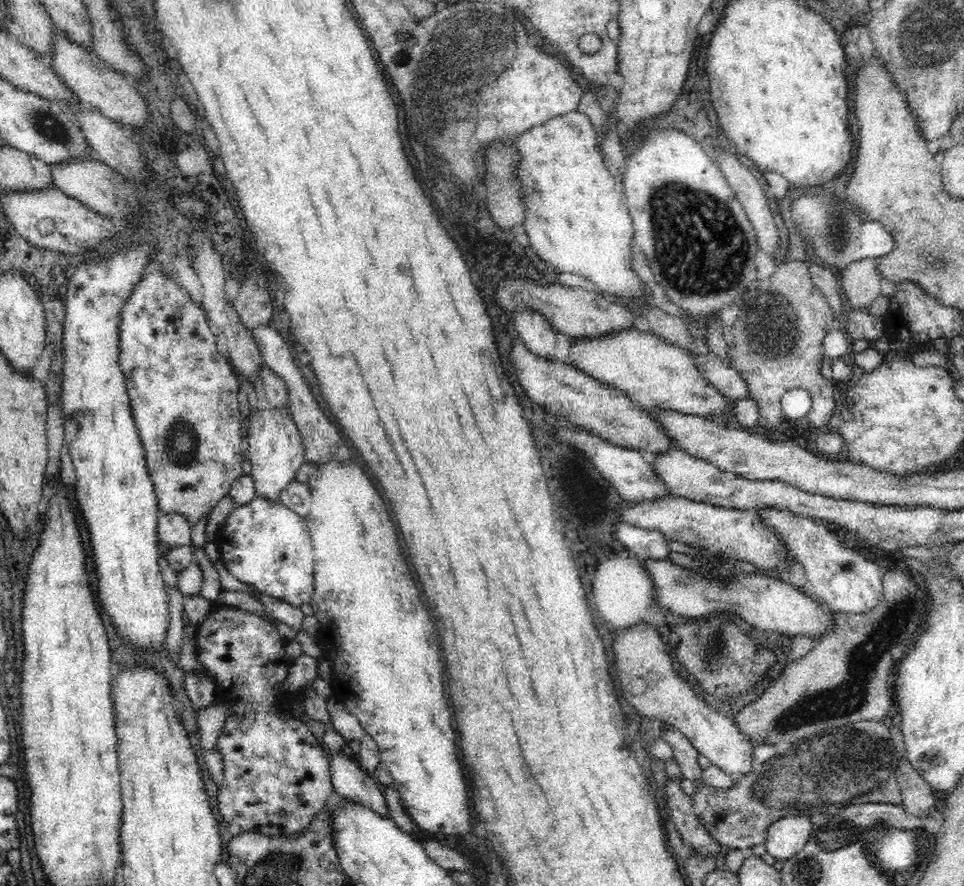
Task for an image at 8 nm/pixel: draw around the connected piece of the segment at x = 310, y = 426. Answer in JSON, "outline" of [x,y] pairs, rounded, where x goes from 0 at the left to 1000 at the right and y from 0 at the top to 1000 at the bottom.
{"outline":[[[276,366],[265,368],[260,376],[268,389],[272,407],[278,412],[282,420],[293,427],[299,439],[299,447],[301,447],[300,460],[314,497],[316,519],[327,523],[348,523],[353,518],[360,518],[365,515],[363,506],[359,503],[359,499],[353,493],[351,483],[346,482],[346,479],[338,471],[338,467],[327,451],[327,447],[324,446],[322,435],[317,431],[313,418],[305,409],[301,389],[293,380],[291,372]]]}

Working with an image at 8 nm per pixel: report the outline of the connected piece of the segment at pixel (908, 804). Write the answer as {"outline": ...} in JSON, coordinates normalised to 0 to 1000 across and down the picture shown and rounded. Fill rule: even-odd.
{"outline":[[[934,856],[929,868],[930,884],[935,892],[936,910],[950,922],[961,923],[973,909],[966,889],[941,857]]]}

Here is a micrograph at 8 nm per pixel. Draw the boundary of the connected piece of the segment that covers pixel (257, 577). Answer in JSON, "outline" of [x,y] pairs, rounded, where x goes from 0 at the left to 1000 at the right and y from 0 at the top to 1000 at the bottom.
{"outline":[[[265,560],[255,571],[242,573],[221,612],[227,619],[234,642],[247,656],[302,684],[312,685],[322,679],[327,626],[316,584],[293,568]]]}

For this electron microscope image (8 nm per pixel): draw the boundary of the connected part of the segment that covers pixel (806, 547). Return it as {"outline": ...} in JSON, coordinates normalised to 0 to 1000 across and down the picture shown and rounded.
{"outline":[[[784,573],[801,599],[813,609],[822,623],[822,630],[832,635],[837,656],[834,666],[846,673],[867,693],[893,693],[902,691],[916,675],[916,648],[911,634],[905,634],[882,620],[865,602],[857,598],[857,593],[841,585],[826,582],[823,578]]]}

